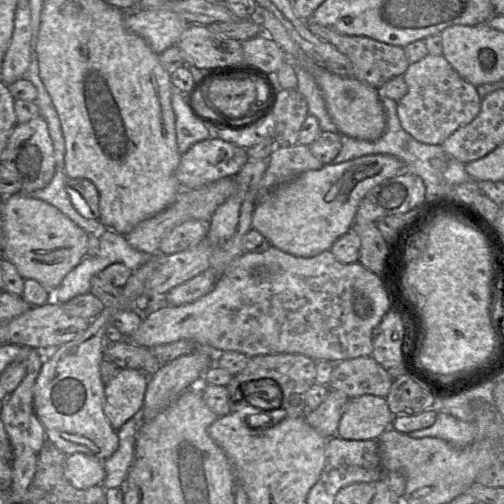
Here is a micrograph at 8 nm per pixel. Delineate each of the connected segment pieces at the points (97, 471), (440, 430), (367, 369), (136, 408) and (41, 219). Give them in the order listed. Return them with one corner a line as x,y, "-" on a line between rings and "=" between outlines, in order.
73,453
66,457
64,476
78,489
100,485
105,477
104,462
92,455
=
438,412
431,426
409,432
407,435
416,439
440,438
455,447
465,447
477,440
477,434
478,429
474,422
465,422
448,413
=
360,356
334,363
328,387
329,389
345,393
349,398
365,394
385,398
390,391
393,380
388,372
372,356
=
123,368
105,384
103,411
116,431
135,414
141,413
149,377
150,375
140,370
=
15,193
1,202
4,258
8,259
23,279
34,279
50,291
56,290
64,277
87,256
89,234
53,205
27,193

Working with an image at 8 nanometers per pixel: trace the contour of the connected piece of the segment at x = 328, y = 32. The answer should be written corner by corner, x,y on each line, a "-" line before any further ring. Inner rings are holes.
311,20
306,21
306,24
314,35
333,45
349,59
352,66
353,78
377,90
390,79
403,76
410,65
402,47
389,45
365,36
340,34
331,28
316,24

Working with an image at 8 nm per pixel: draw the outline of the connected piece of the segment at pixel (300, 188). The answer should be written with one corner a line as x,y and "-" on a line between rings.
387,154
366,155
340,164
326,164
321,169
305,171
291,181
264,194
252,214
252,229
260,232
271,246
296,257
314,257
329,250
334,242
354,224
359,204
375,186
404,171
403,163

